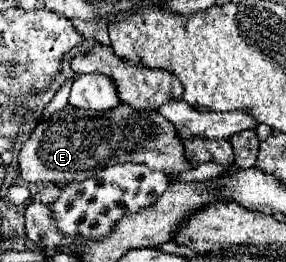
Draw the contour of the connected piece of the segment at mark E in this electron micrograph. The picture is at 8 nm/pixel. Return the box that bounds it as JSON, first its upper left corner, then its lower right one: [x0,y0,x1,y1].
[18,104,188,184]

